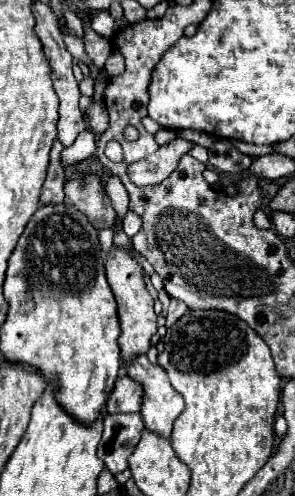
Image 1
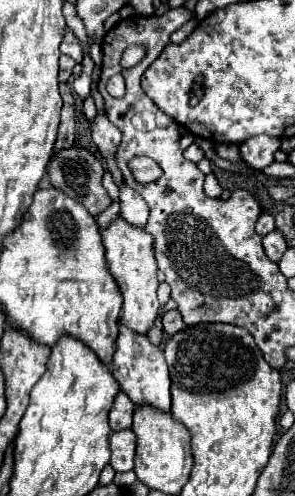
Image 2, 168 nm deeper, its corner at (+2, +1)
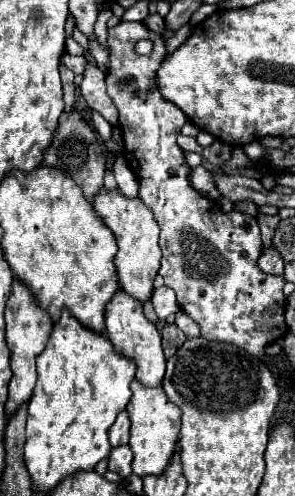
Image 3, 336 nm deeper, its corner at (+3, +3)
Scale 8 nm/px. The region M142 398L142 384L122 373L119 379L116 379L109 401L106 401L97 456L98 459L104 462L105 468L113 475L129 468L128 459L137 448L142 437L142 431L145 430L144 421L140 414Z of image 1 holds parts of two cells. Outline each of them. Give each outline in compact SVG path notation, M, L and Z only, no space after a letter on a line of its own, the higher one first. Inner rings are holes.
M122 373L116 379L114 390L106 401L104 413L134 413L141 409L143 387L140 382Z
M140 411L134 413L104 413L97 456L113 475L129 468L128 459L137 448L145 430Z

